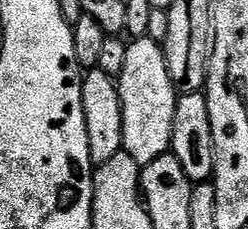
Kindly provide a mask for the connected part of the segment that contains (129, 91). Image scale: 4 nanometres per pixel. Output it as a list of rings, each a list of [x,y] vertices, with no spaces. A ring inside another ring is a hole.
[[[149,36],[133,39],[128,45],[122,73],[117,75],[118,91],[124,112],[123,151],[140,164],[156,160],[170,150],[174,113],[180,94],[176,89],[166,63],[166,51]]]

